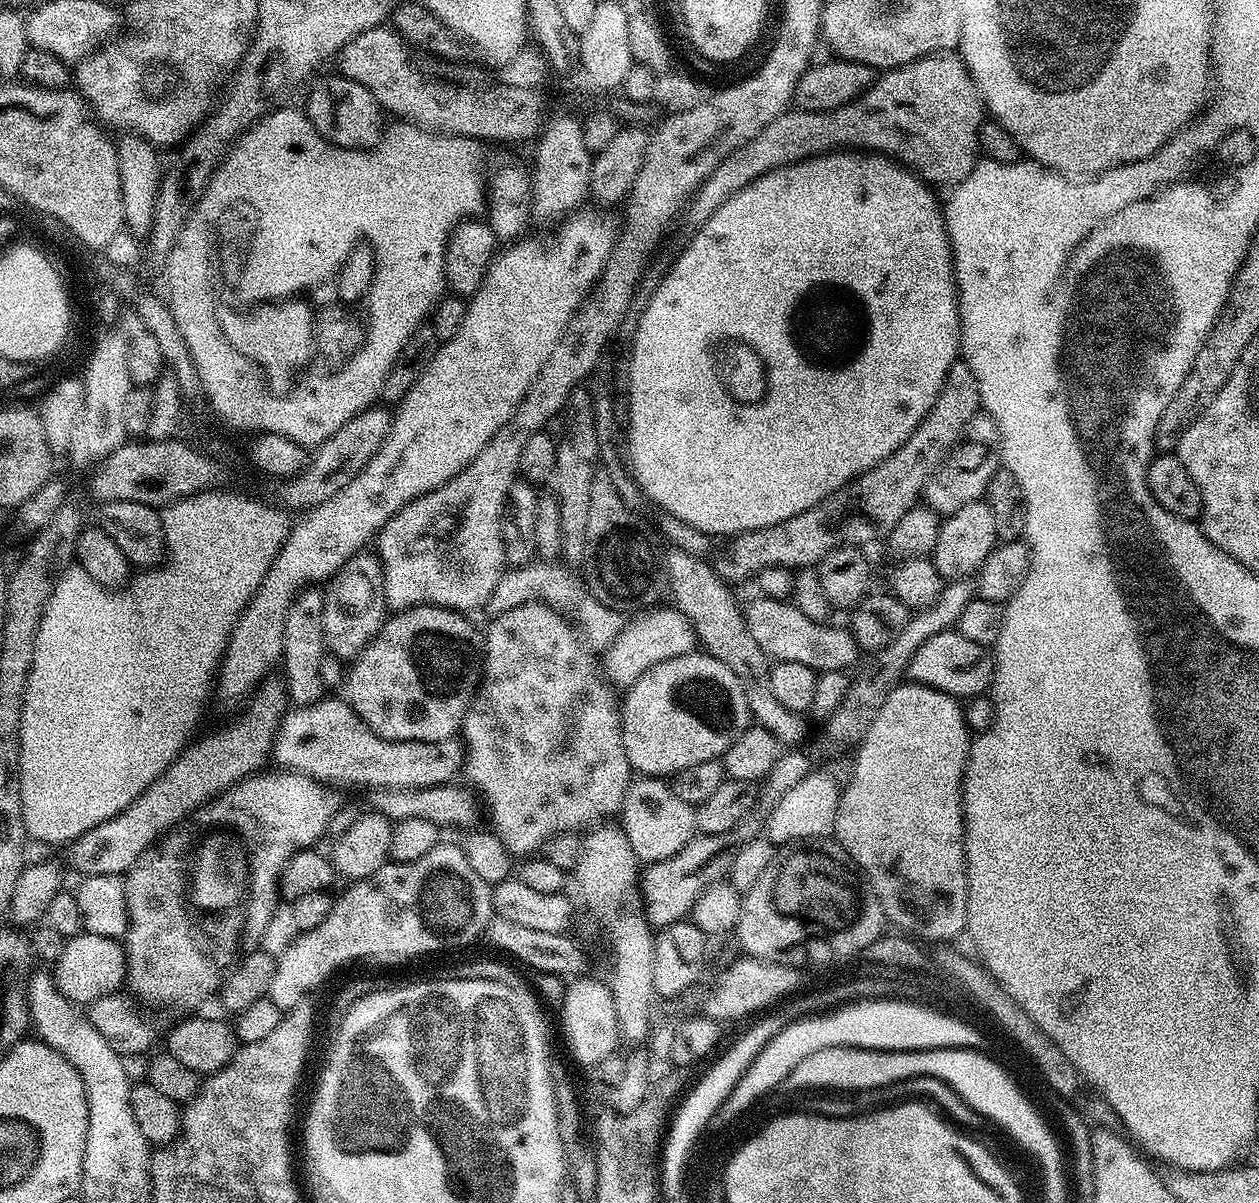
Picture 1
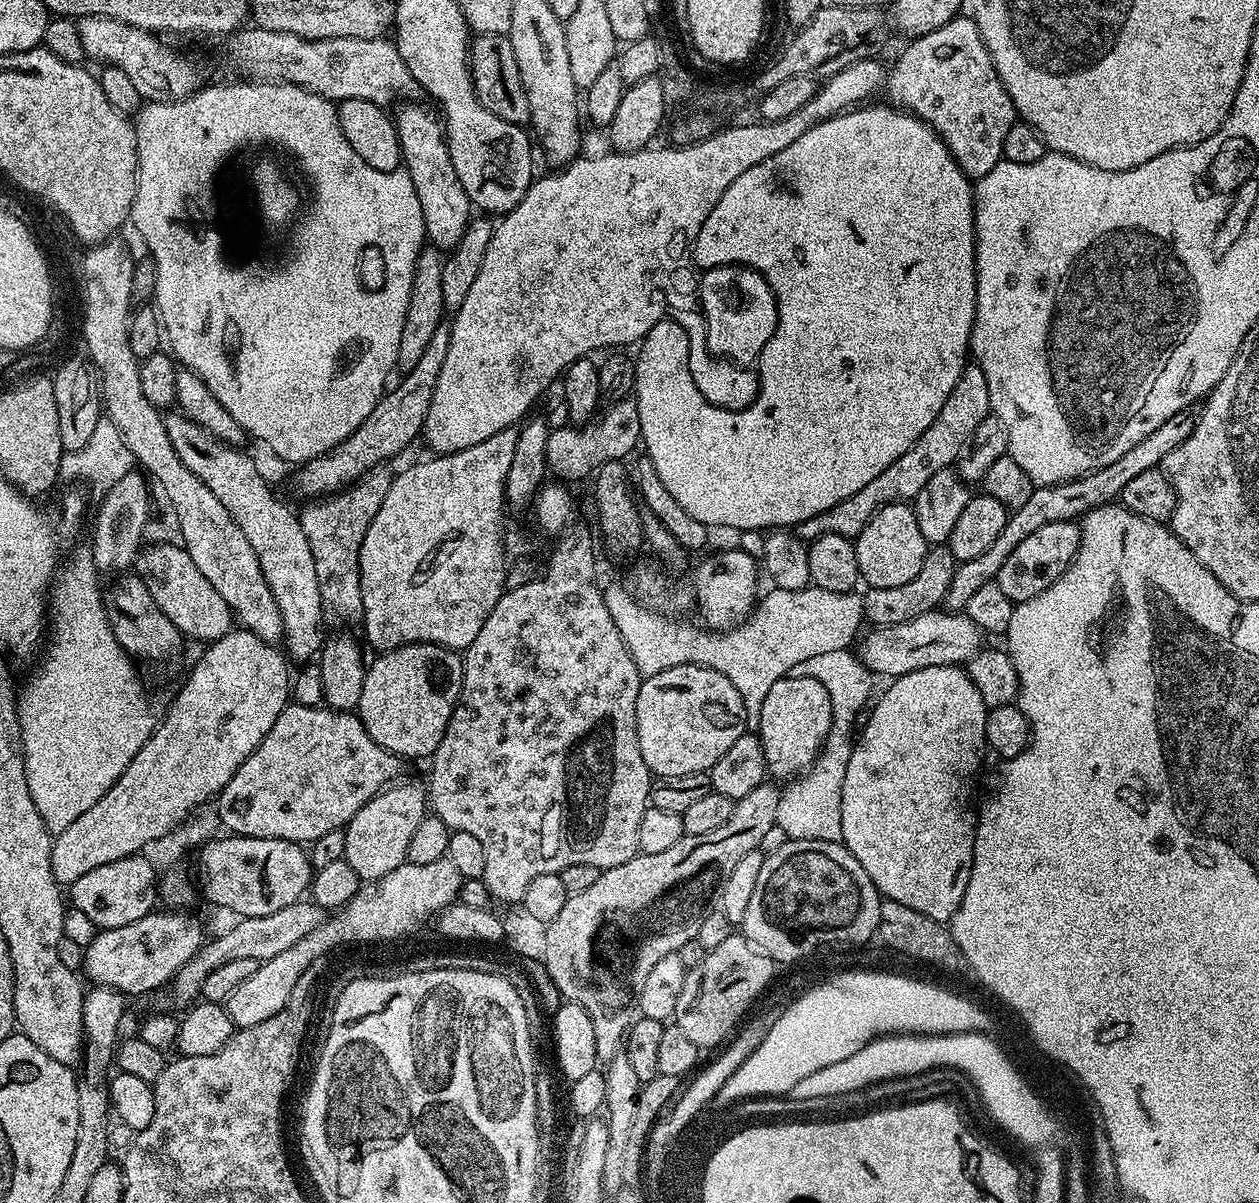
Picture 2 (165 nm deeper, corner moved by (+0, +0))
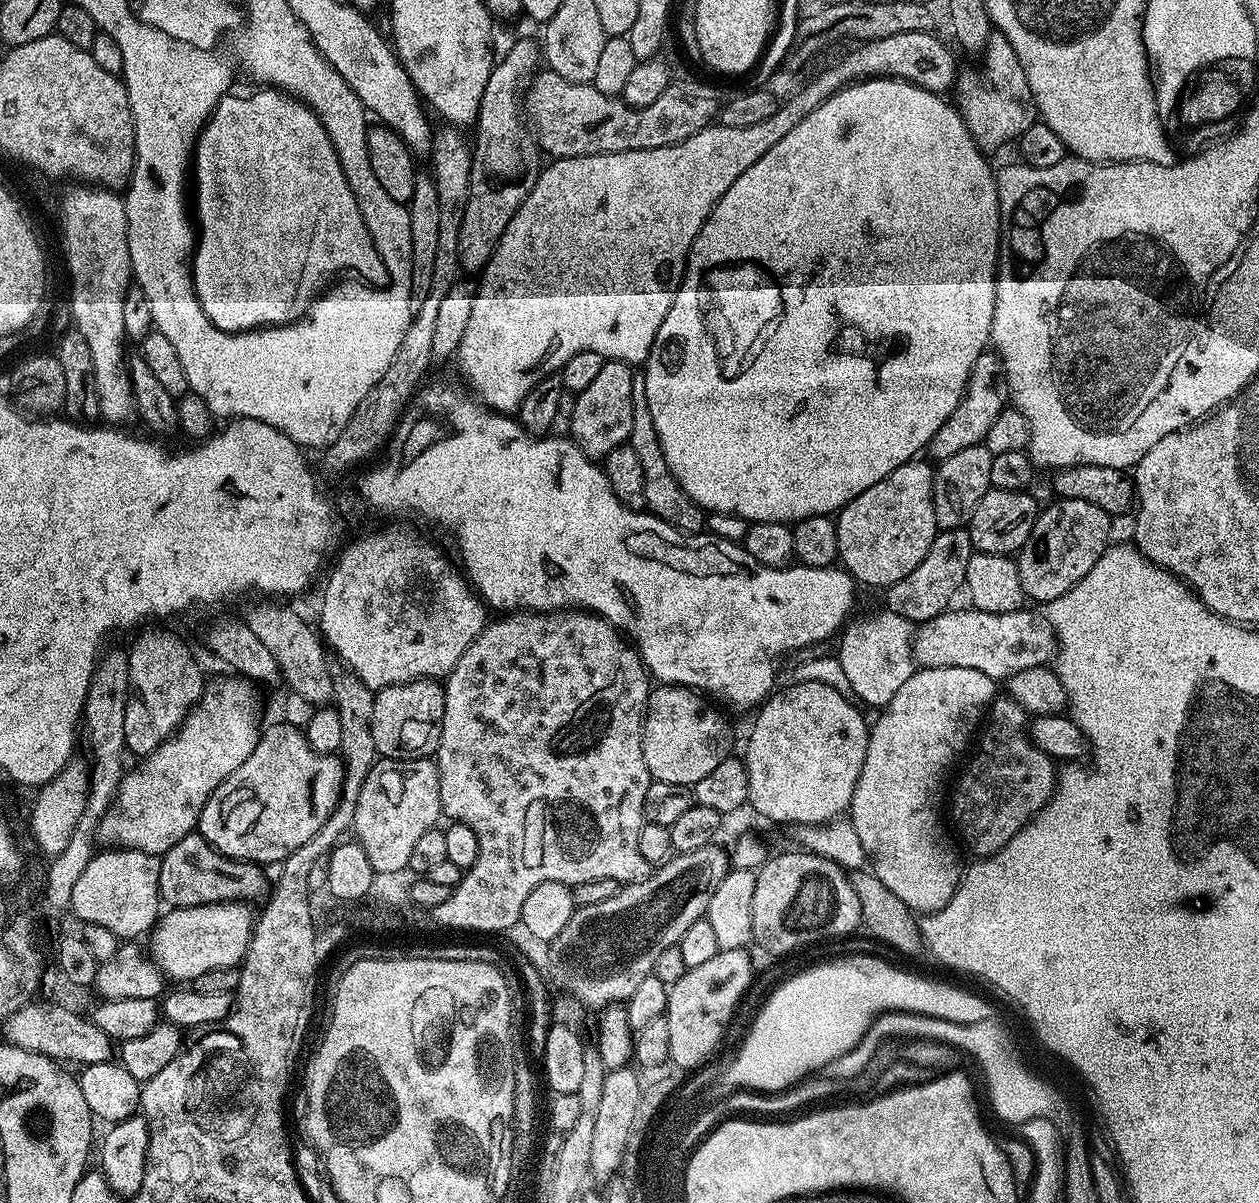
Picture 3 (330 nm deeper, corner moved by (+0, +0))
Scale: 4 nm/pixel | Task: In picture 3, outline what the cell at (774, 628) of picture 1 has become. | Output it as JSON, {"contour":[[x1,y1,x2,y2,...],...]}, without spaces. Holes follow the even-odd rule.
{"contour":[[965,606,930,618,915,629,915,663,920,668,941,668,942,666,966,666,972,670,982,670,990,679,997,682,1007,681,1018,670,1030,670,1047,665,1058,651,1055,631,1048,625,1047,619,1035,616,1029,610,1010,614,986,614,982,610]]}

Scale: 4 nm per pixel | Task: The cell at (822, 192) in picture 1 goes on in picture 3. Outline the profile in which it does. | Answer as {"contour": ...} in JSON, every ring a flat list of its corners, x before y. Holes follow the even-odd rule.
{"contour":[[878,76,875,80,862,80,855,84,846,85,845,88,838,90,830,98,826,98,826,102,822,102,822,106,818,106,818,110,814,110,814,114,806,114,806,118,802,118,802,122,798,122,798,126,794,126,794,130,790,130,790,134,786,134,786,138,774,142,774,146,770,146,770,150,766,150,766,154,762,154,762,158,758,158,758,162,754,162,754,166,747,168,738,177,734,186,730,186,730,190,726,190,726,194,722,194,722,198,706,218,702,230,694,238,692,248,688,252,688,266,684,270,684,279,680,281,680,288,676,292,670,310,666,310,666,318,662,322,662,326,658,326,654,346,650,350,642,371,646,382,646,398,650,402,650,415,654,417,654,430,658,430,658,442,662,442,662,454,666,454,666,464,670,466,670,470,682,486,682,490,686,490,686,494,690,494,693,502,709,513,726,512,729,515,740,516,753,524,778,522,789,526,795,525,797,520,805,520,811,516,832,516,839,513,840,509,846,507,854,498,858,498,858,494,862,494,862,490,870,490,870,486,874,486,874,482,882,482,882,478,886,478,886,474,890,474,898,466,902,466,908,460,917,459,927,449,929,442,934,438,934,434,938,434,938,426,942,426,942,422,946,422,946,418,950,418,950,414,954,414,958,402,964,396,968,379,972,376,974,362,978,362,978,358,989,347,992,338,994,302,996,301,996,270,1000,258,1000,203,998,202,996,172,994,168,988,165,989,157,981,152,980,147,974,142,966,122,960,116,959,108,956,107,955,103,948,101,947,104,944,100,947,99,943,95,930,90,922,90,922,86,911,84,905,80,894,80,890,76],[733,262,755,262,767,269,772,279,780,285,784,315,776,323,776,328,769,336,768,341,764,343,764,355,756,361,753,367,744,371,743,376,731,377,720,370,720,359,716,353,715,339,707,338,708,340,704,340,704,332,706,336,706,312,705,309,704,312,700,309,700,292,702,296,707,273,720,264]]}

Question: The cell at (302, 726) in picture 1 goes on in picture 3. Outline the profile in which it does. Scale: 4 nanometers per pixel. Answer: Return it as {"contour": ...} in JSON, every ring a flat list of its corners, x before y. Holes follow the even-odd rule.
{"contour":[[277,722,263,729,260,741,254,746,254,754,230,774,210,794,200,815,198,831,206,843,216,848,223,856,235,860,249,860,261,866,279,865,302,842,310,842,318,830,328,821,340,800,340,787,344,784,344,761,339,755,315,752,303,731,293,726]]}

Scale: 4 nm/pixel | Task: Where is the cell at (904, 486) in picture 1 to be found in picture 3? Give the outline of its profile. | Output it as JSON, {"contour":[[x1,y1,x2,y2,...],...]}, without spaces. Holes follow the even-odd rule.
{"contour":[[985,350,978,362,974,362,972,376,968,379,964,396,958,402,954,414,950,414,950,418,946,418,942,426,938,426,938,434,934,434,927,446,927,451,932,452,931,459,939,462,954,458,954,454,958,454,958,450,966,450,966,446,983,444,994,418,1002,414,1009,400,1008,371,1004,368,1003,358,995,350]]}

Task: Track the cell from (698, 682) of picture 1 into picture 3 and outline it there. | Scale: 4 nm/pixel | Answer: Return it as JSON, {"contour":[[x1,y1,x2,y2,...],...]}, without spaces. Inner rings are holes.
{"contour":[[660,684,649,691,642,743,644,761,653,780,694,786,729,756,728,724,715,706,697,689,682,684]]}

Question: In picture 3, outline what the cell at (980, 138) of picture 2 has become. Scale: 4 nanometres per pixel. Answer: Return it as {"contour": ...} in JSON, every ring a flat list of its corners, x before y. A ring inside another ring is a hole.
{"contour":[[993,30,988,36,988,45,982,53,984,69,981,72,964,72,957,75,954,85,954,103,960,110,960,116,966,122,974,142,980,147,981,152,993,154,1003,146,1007,140,1019,141,1020,136,1030,126,1037,123,1038,113,1036,103,1030,94,1030,82,1026,82,1026,70,1022,70,1022,62,1018,62,1018,54,1014,54,1014,46,1010,46,1006,34]]}

